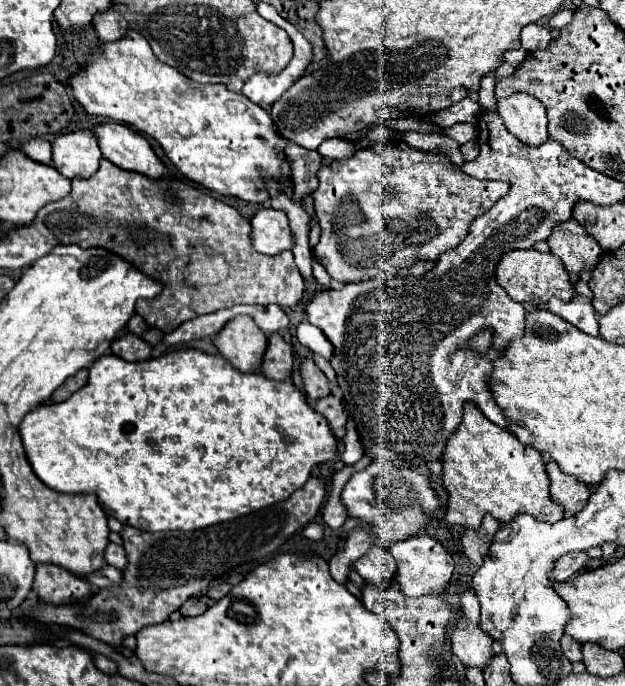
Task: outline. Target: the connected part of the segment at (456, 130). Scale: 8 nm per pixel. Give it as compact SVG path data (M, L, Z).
M459 123L459 125L453 125L453 127L445 129L445 133L447 133L447 137L455 139L459 145L477 139L477 127L475 127L473 123Z

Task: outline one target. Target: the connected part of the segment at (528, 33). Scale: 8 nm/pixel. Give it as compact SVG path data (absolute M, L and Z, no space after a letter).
M533 23L533 25L523 27L523 31L521 31L521 47L529 53L533 53L537 49L545 49L551 43L551 39L553 39L551 29L547 25Z

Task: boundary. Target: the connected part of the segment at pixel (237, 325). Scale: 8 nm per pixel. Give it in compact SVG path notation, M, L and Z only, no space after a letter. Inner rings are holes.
M233 317L213 337L213 345L239 371L253 373L259 371L259 363L267 347L267 335L251 317Z

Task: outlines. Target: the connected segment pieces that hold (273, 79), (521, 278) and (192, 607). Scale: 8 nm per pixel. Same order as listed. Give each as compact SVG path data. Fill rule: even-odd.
M259 3L259 15L289 33L295 53L293 53L293 59L289 61L289 65L281 73L275 73L275 75L255 73L251 79L245 81L241 93L257 105L275 103L305 73L307 65L311 63L311 45L301 35L301 31L297 31L289 21L285 21L269 3Z
M513 249L503 253L503 257L495 267L495 279L513 301L529 303L535 307L545 305L551 297L559 297L567 301L571 299L571 295L575 295L575 289L569 281L569 275L561 259L555 257L553 253L539 253L535 249Z
M191 598L180 607L179 611L183 616L194 617L205 613L205 609L207 609L205 603L201 603L201 601L196 598Z

